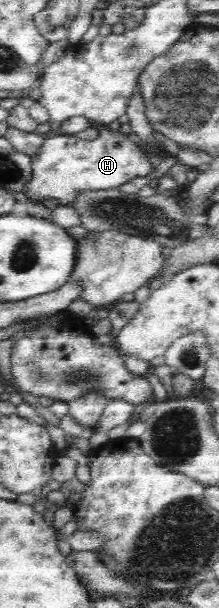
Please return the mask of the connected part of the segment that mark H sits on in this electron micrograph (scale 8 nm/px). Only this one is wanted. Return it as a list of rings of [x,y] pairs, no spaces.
[[[95,125],[95,130],[99,137],[93,141],[77,141],[66,134],[45,139],[39,153],[32,157],[31,183],[27,183],[24,194],[35,203],[53,198],[60,205],[69,206],[84,190],[116,189],[137,177],[150,174],[149,158],[137,142],[108,126]]]

